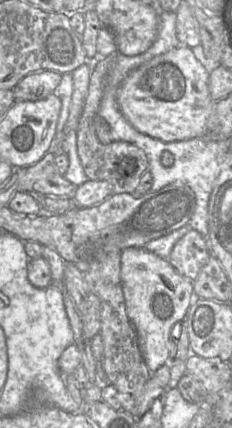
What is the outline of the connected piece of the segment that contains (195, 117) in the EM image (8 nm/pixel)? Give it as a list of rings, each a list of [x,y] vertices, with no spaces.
[[[177,46],[128,74],[117,91],[120,111],[139,132],[164,142],[203,137],[208,133],[208,121],[214,106],[208,86],[209,74],[210,71],[195,57],[190,47]]]

